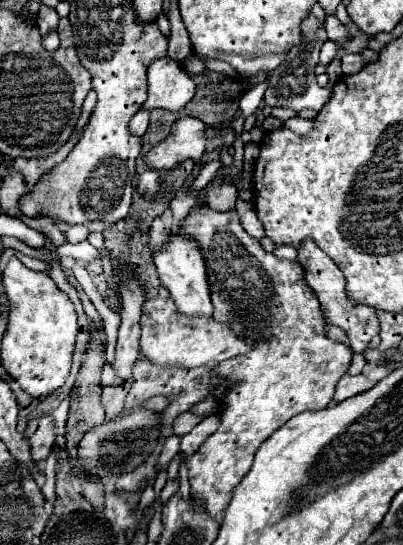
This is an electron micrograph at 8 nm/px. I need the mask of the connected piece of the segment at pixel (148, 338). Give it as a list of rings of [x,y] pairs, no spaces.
[[[155,297],[143,305],[141,315],[141,353],[155,365],[179,365],[179,367],[199,367],[213,365],[225,359],[243,355],[249,351],[245,339],[237,337],[225,323],[217,323],[213,317],[205,315],[181,315],[173,299]]]

